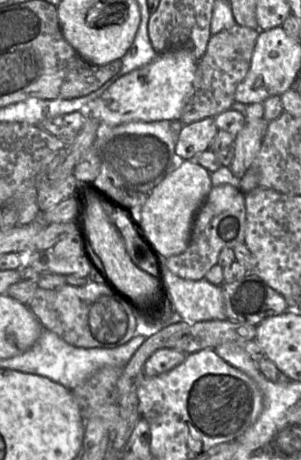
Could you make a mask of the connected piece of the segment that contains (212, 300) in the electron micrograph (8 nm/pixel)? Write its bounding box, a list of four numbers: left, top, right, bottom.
[159,254,226,323]

